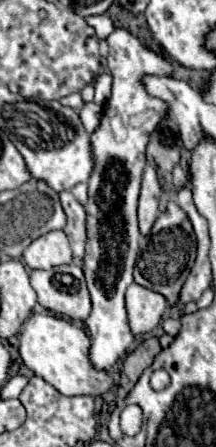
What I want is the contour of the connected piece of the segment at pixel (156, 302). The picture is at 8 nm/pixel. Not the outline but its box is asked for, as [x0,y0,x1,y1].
[126,283,166,337]

